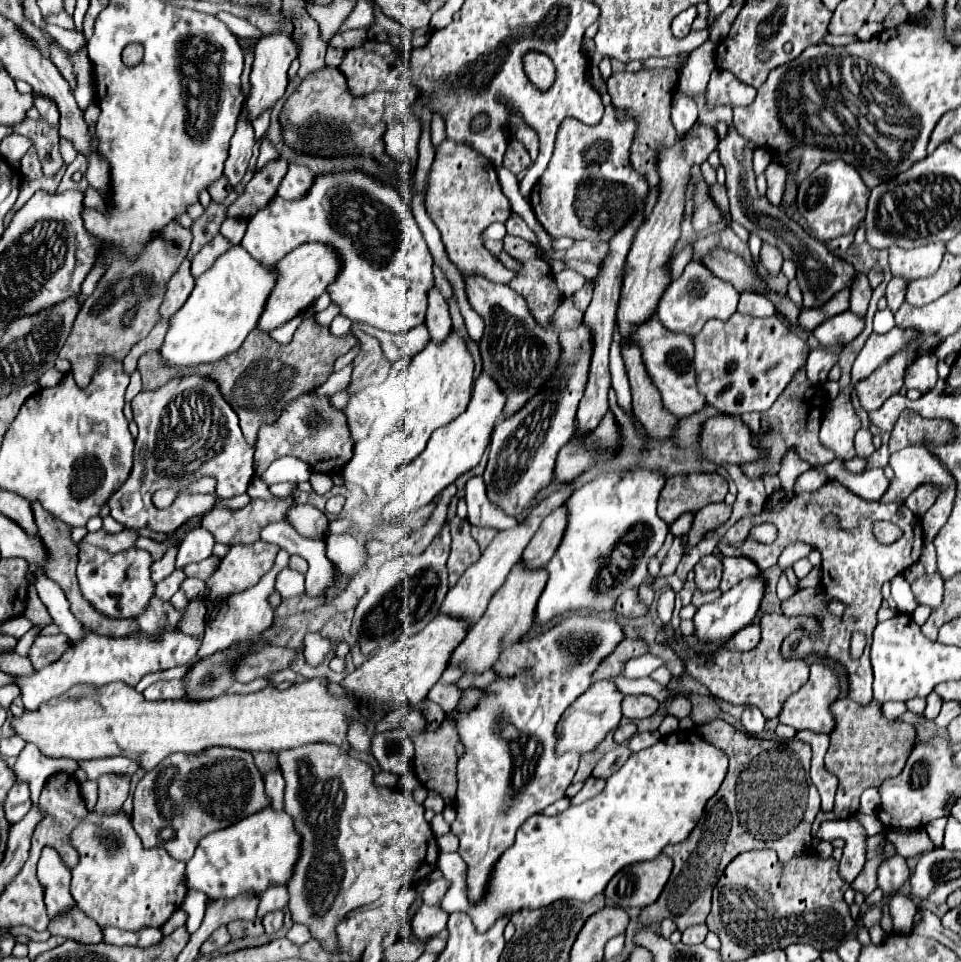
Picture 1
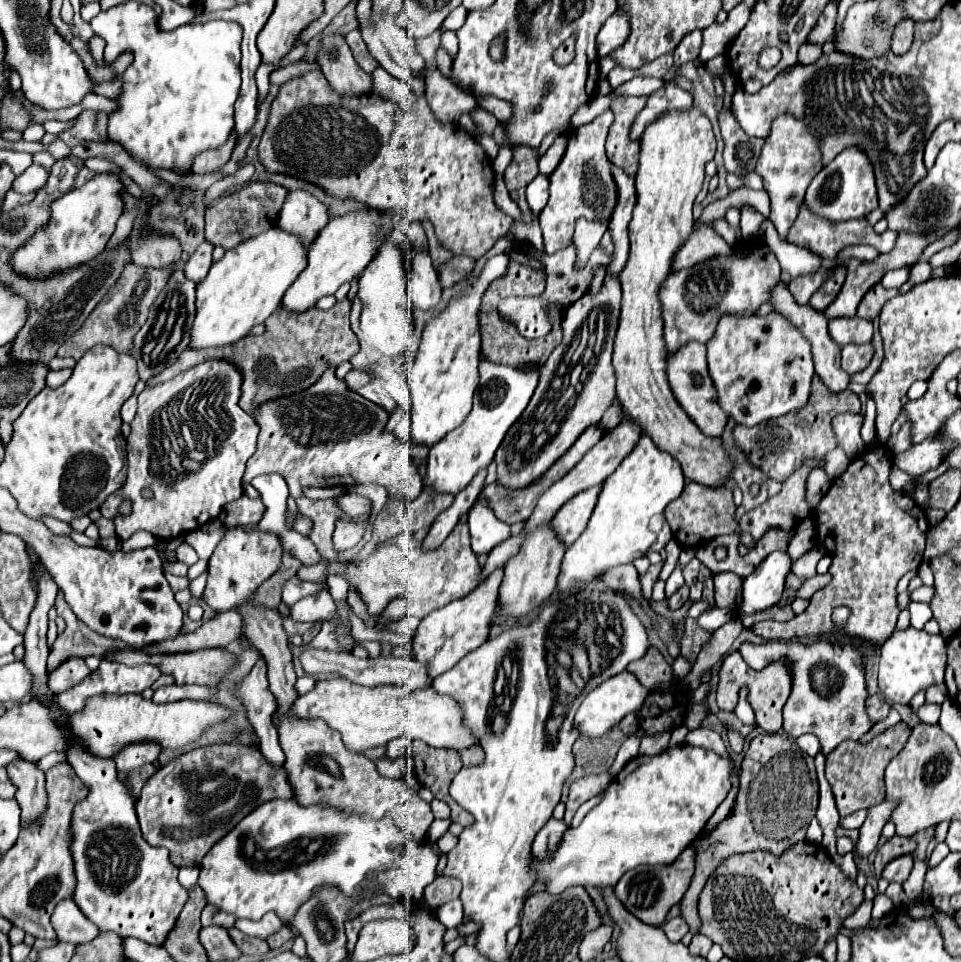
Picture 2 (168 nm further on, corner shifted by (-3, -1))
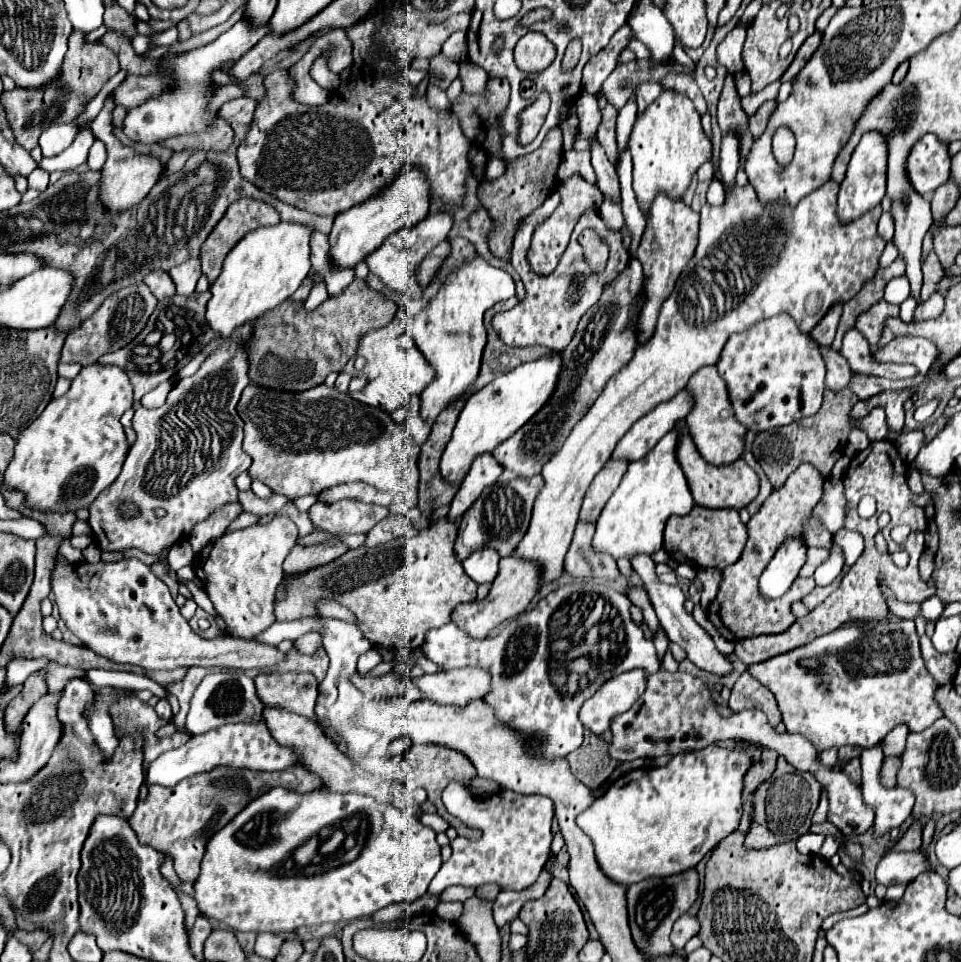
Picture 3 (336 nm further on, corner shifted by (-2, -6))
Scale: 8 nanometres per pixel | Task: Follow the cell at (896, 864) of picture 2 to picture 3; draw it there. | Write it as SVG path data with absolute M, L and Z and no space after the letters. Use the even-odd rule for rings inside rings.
M891 851L883 855L877 865L875 879L881 885L895 885L895 883L911 883L923 871L933 871L929 861L921 853L907 853L907 851Z

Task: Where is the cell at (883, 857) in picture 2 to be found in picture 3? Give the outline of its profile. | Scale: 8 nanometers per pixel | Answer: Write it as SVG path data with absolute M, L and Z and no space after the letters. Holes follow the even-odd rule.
M915 821L909 831L905 833L905 837L893 847L893 851L901 849L901 851L917 851L921 847L921 835L923 835L923 823Z

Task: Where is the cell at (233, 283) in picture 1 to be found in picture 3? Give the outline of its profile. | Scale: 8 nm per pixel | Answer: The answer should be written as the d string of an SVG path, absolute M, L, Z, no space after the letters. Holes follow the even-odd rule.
M279 221L279 225L245 235L241 243L229 251L223 273L219 275L217 285L211 287L213 297L207 305L207 321L211 329L221 333L221 337L227 337L241 323L251 323L289 299L311 269L309 239L313 231L313 227L303 223Z

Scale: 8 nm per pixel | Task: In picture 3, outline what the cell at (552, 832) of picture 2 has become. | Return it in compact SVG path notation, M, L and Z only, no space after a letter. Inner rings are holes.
M549 867L543 869L541 877L537 883L533 883L533 887L529 889L523 889L523 891L501 891L493 903L493 915L495 915L495 925L501 929L503 925L507 925L509 921L513 921L517 915L519 915L519 909L525 901L531 901L531 899L539 899L549 883L553 879L553 873Z

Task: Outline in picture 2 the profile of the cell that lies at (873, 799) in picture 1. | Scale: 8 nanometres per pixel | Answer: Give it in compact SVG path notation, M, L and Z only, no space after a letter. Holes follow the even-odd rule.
M862 808L862 810L858 810L858 812L850 814L848 818L842 818L842 820L840 820L840 824L842 824L844 828L858 828L858 826L862 826L862 822L864 822L866 814L868 814L868 810L866 810L866 808Z

